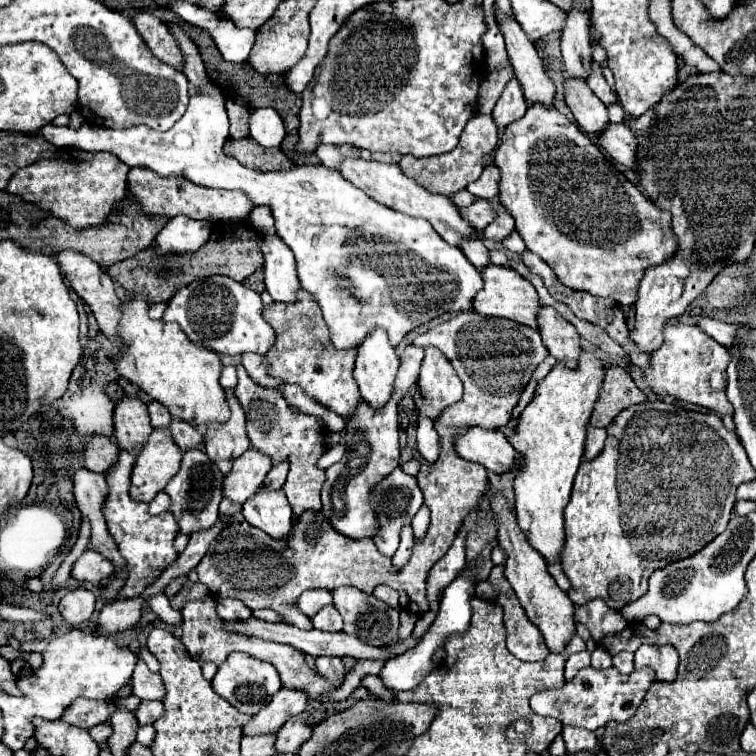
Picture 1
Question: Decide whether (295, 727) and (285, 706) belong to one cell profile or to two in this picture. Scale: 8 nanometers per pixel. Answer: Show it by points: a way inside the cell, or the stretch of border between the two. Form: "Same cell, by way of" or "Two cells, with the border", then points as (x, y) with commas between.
Two cells, with the border (275, 734), (278, 733), (278, 730), (280, 730), (280, 728), (282, 728), (282, 726), (290, 718), (297, 717), (298, 714), (307, 711)

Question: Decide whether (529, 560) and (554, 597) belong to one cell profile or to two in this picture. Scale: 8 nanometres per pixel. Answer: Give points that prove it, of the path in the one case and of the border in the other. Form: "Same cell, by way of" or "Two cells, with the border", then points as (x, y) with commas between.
Same cell, by way of (534, 581)

